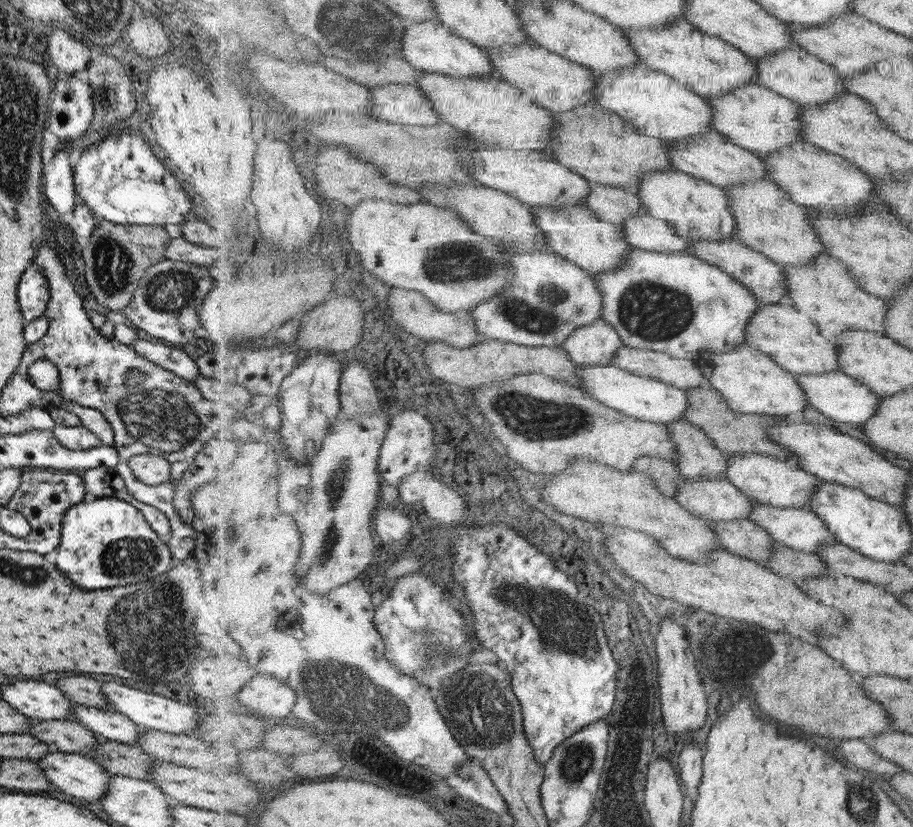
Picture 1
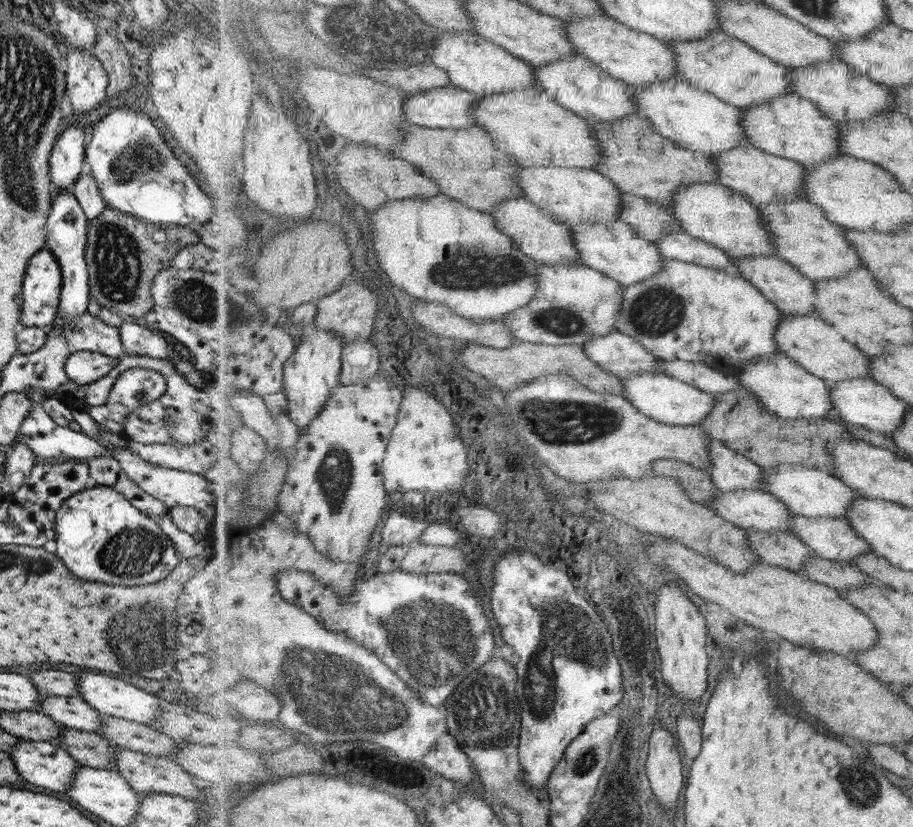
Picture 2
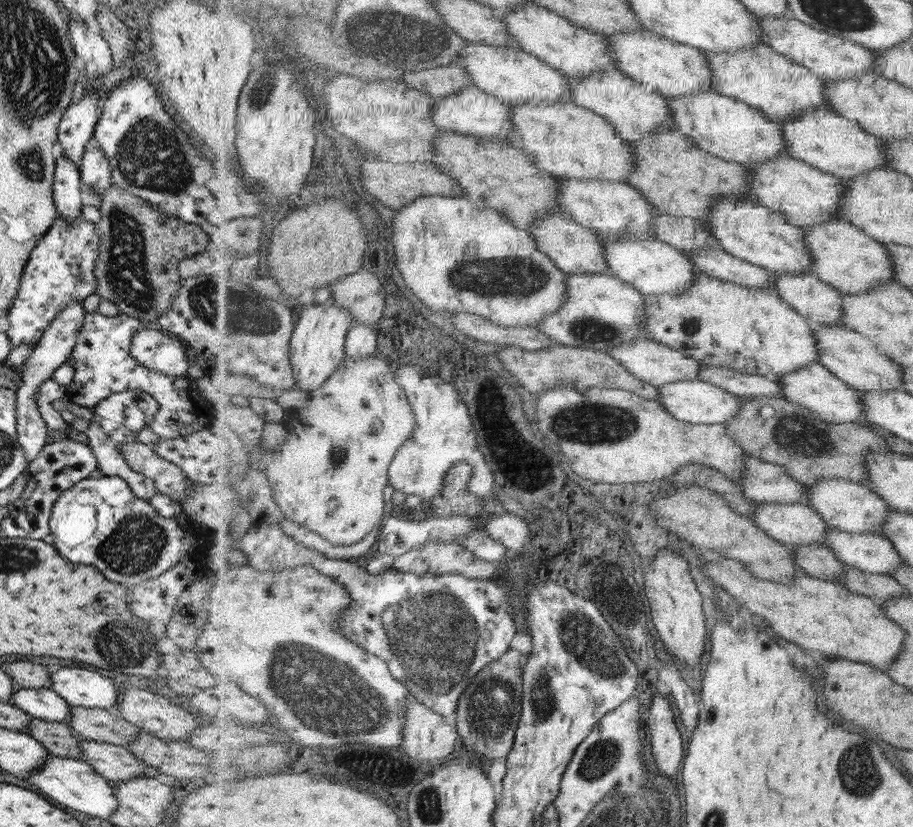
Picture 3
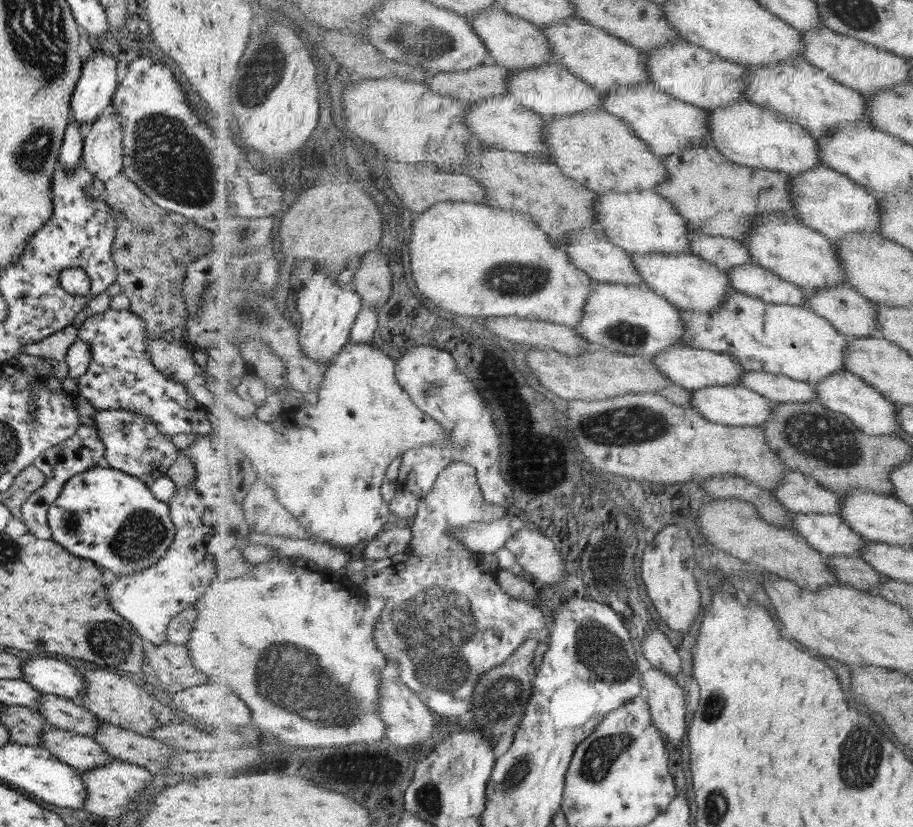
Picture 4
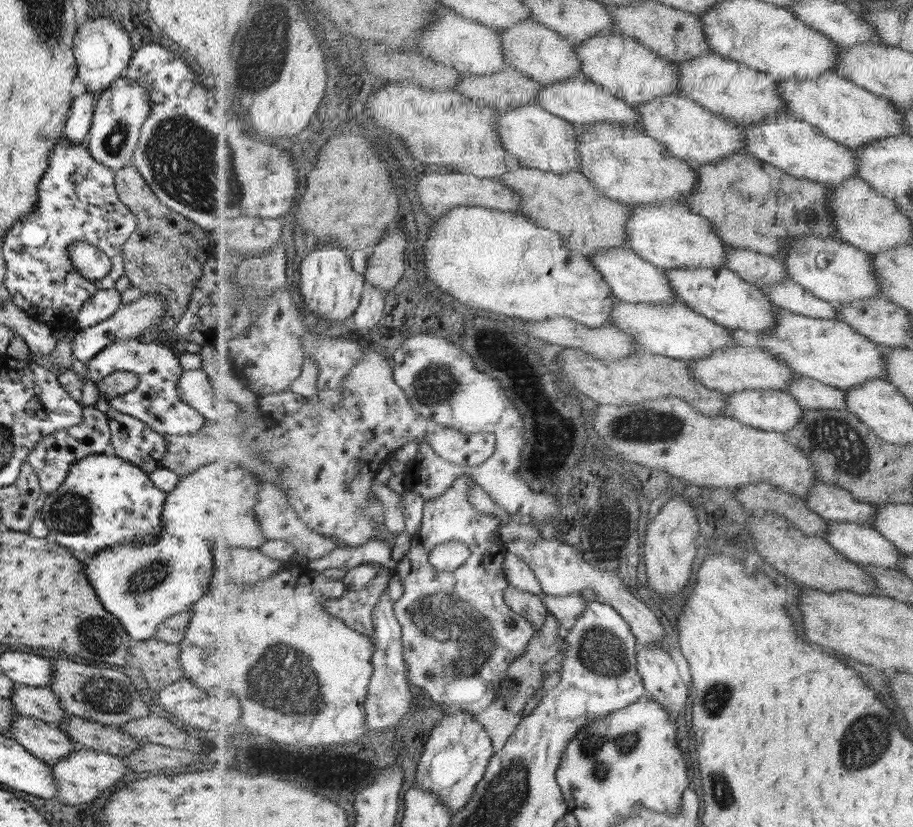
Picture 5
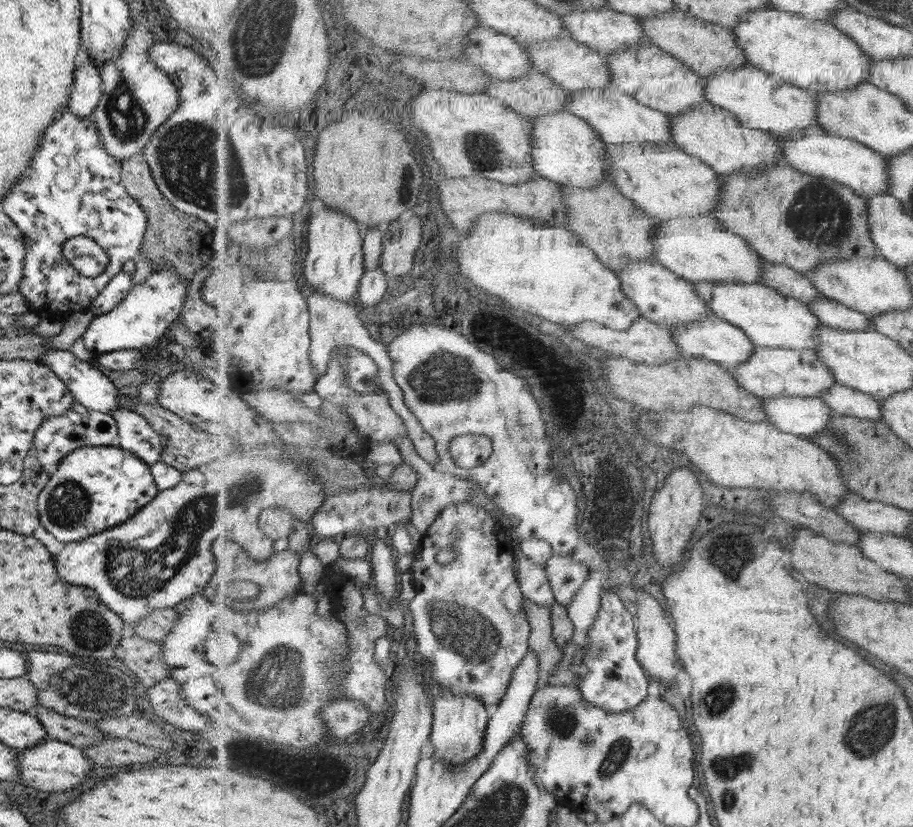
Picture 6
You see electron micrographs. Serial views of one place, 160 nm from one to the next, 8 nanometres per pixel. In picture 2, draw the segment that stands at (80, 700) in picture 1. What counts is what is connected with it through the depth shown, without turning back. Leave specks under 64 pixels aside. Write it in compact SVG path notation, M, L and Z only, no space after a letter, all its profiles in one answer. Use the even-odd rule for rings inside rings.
M41 670L41 672L31 672L26 677L41 695L79 697L76 688L78 677L75 674L59 670Z

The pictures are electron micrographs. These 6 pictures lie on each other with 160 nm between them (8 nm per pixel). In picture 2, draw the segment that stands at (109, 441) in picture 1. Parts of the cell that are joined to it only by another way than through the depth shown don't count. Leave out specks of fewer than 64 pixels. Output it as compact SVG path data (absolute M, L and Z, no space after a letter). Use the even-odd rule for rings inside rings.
M130 368L118 374L111 393L101 406L89 407L85 410L99 426L105 426L110 431L121 431L124 417L136 410L140 404L159 398L163 394L165 387L165 381L160 374L146 368Z

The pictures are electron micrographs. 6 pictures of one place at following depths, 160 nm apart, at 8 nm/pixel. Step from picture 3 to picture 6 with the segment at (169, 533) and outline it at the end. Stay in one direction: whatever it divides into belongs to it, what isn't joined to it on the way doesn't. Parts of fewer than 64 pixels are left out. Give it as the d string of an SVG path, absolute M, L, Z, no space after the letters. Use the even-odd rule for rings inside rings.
M84 446L66 454L50 474L44 488L36 498L36 510L40 525L53 534L56 542L79 542L87 535L97 534L123 522L127 517L141 510L158 494L148 464L121 447Z

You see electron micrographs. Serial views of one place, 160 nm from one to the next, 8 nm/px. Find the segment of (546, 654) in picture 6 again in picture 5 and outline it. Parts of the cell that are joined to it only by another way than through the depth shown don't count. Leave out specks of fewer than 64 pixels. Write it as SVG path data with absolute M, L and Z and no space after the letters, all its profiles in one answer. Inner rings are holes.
M510 585L506 590L505 598L513 610L529 619L533 627L537 627L537 631L543 629L547 620L548 608L540 596Z

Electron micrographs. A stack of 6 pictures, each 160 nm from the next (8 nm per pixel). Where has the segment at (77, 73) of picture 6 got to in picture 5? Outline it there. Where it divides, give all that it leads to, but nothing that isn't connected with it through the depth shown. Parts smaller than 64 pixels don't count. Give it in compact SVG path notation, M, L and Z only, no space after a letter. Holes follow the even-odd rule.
M84 91L75 97L69 105L66 123L62 128L63 138L69 146L83 145L87 139L87 132L93 112L93 93Z

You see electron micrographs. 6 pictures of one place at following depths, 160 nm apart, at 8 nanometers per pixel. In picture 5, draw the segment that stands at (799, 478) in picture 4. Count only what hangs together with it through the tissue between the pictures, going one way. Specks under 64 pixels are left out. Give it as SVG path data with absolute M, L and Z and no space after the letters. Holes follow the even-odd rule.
M823 481L817 482L803 501L815 514L837 523L869 526L877 515L875 505L859 502L847 490Z

